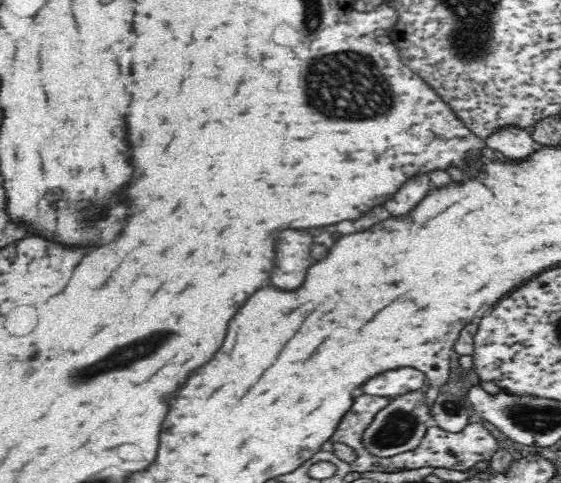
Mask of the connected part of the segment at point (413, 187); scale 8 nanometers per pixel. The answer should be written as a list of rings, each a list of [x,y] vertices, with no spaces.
[[[418,175],[418,177],[410,177],[410,181],[406,181],[406,185],[402,185],[402,189],[386,203],[386,209],[392,215],[406,215],[410,213],[418,201],[428,193],[430,189],[430,179],[428,175]]]

